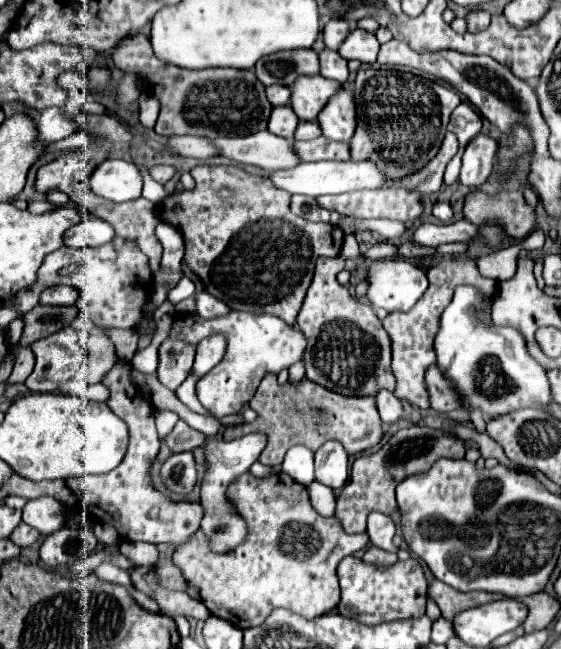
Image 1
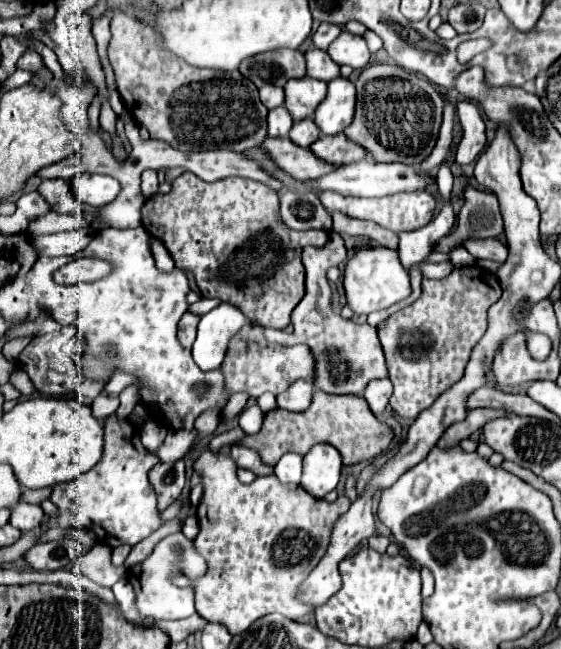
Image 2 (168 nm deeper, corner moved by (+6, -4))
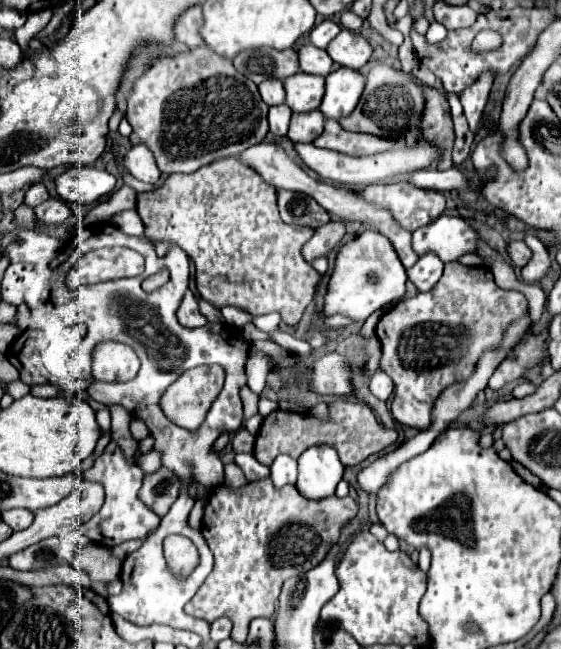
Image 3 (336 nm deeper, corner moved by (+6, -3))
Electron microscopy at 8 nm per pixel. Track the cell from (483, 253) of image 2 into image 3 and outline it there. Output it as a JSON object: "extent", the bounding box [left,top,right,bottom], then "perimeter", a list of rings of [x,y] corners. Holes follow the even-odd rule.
{"extent":[508,240,530,266],"perimeter":[[[518,240],[518,242],[510,242],[508,244],[508,254],[510,254],[510,260],[516,264],[516,266],[526,266],[526,262],[530,260],[530,248]]]}

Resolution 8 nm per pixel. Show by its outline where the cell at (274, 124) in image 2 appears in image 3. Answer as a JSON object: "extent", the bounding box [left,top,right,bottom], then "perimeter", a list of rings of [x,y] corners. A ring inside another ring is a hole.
{"extent":[268,104,292,136],"perimeter":[[[278,104],[272,106],[268,112],[268,120],[270,120],[270,132],[276,136],[286,136],[288,132],[288,124],[290,124],[290,116],[292,110],[286,104]]]}

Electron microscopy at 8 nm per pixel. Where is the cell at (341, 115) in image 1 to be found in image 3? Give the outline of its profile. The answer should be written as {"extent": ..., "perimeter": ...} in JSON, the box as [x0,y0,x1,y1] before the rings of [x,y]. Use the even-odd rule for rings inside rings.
{"extent":[320,68,366,120],"perimeter":[[[338,68],[326,76],[326,94],[320,104],[320,110],[326,118],[340,120],[348,116],[364,90],[366,78],[352,68]]]}

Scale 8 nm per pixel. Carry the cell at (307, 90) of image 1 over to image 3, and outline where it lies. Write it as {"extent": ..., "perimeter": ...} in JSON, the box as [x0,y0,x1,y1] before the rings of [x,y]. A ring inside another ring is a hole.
{"extent":[284,72,324,112],"perimeter":[[[298,72],[284,80],[286,104],[292,112],[310,112],[316,110],[324,96],[324,78]]]}

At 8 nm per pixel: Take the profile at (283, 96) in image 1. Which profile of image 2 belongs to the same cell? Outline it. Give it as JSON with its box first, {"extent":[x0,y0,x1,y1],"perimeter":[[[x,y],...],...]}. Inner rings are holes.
{"extent":[260,85,284,109],"perimeter":[[[266,85],[266,87],[260,89],[260,101],[262,101],[268,109],[280,107],[280,105],[284,105],[284,91],[282,91],[280,87]]]}

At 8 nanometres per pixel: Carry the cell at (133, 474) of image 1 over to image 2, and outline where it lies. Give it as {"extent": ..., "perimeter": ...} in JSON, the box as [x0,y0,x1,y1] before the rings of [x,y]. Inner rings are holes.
{"extent":[50,415,164,549],"perimeter":[[[110,415],[104,421],[104,431],[106,445],[100,463],[76,481],[54,485],[50,499],[58,507],[58,525],[64,523],[62,519],[74,515],[82,529],[96,533],[98,543],[114,549],[120,545],[136,545],[164,525],[156,507],[156,493],[148,481],[148,471],[160,459],[140,443],[138,427],[128,419]]]}

